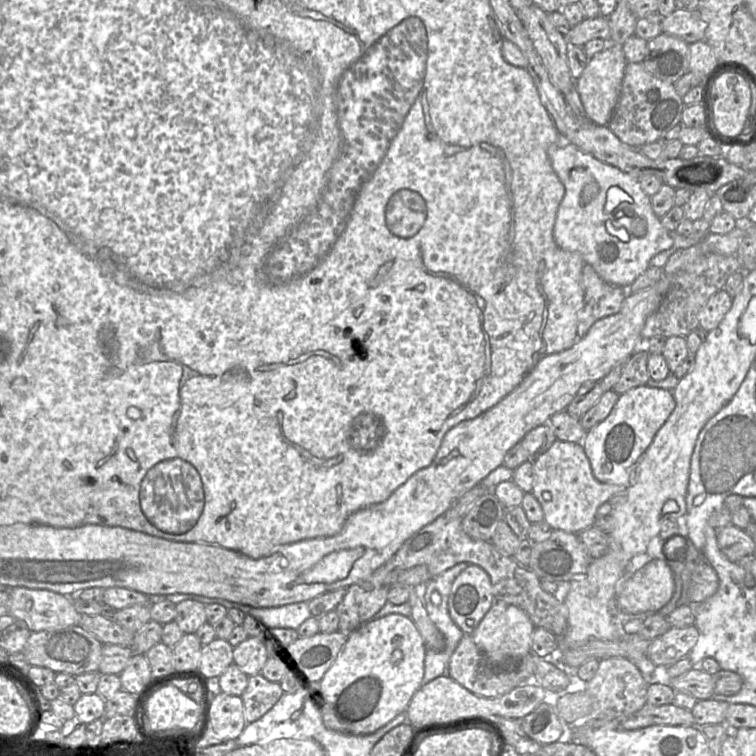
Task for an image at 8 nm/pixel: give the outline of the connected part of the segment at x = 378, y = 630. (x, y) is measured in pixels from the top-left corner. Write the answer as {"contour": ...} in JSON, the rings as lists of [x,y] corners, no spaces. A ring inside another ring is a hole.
{"contour":[[[401,614],[373,618],[353,630],[344,650],[322,679],[320,722],[329,730],[350,735],[370,734],[387,724],[406,710],[412,696],[421,687],[426,650],[413,620]]]}

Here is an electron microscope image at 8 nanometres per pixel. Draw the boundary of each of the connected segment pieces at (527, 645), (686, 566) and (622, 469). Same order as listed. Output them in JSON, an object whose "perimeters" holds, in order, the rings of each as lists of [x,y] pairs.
{"perimeters":[[[[495,601],[471,635],[492,666],[505,666],[509,661],[531,653],[534,630],[535,626],[524,610],[504,601]]],[[[674,535],[663,542],[663,560],[672,570],[675,590],[670,601],[658,610],[665,617],[676,608],[688,604],[688,590],[696,567],[704,561],[702,553],[688,536]]],[[[647,385],[619,395],[608,417],[588,430],[581,442],[594,477],[605,484],[629,485],[634,467],[675,406],[672,391]]]]}

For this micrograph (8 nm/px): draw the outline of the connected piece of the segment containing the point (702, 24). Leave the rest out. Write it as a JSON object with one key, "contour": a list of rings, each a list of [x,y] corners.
{"contour":[[[675,9],[662,19],[662,32],[679,38],[689,45],[705,39],[706,22],[698,9]]]}

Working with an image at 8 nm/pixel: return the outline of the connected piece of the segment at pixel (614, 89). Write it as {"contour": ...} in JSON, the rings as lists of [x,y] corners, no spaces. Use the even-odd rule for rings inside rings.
{"contour":[[[608,44],[589,59],[581,76],[575,80],[575,88],[579,93],[585,113],[594,124],[604,126],[611,119],[619,100],[627,63],[622,46]]]}

